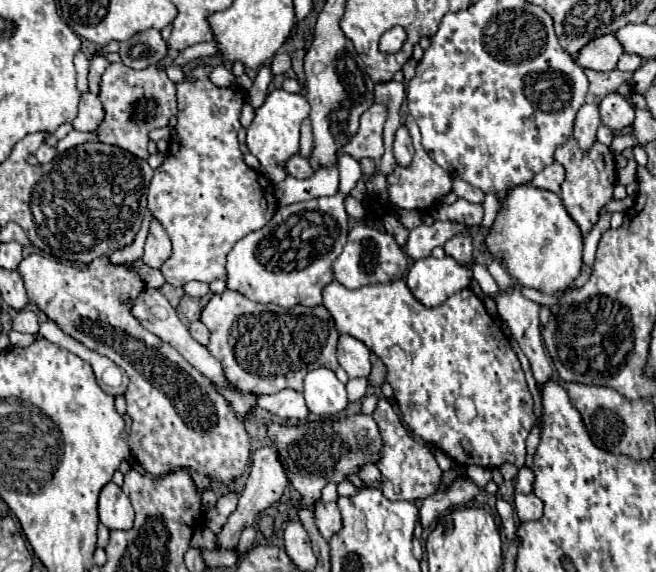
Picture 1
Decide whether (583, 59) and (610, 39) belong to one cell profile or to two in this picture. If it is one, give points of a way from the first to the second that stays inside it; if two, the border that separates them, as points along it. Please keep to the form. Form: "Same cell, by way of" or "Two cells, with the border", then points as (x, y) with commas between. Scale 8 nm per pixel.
Same cell, by way of (596, 50)

